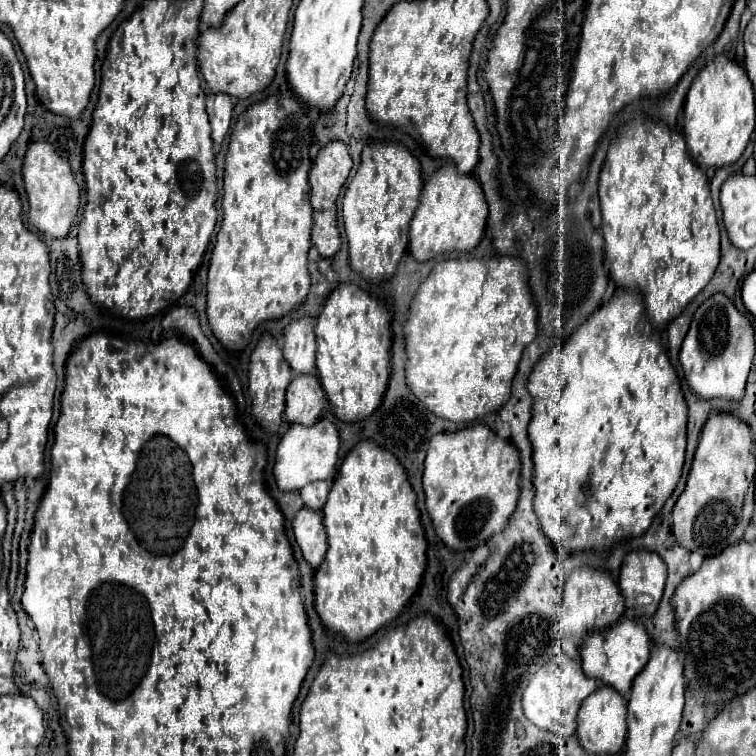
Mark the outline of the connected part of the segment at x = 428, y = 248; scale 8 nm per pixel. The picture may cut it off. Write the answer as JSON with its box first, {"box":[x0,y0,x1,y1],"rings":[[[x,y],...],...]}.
{"box":[409,161,487,261],"rings":[[[445,161],[429,179],[425,179],[421,203],[409,229],[409,251],[417,261],[427,261],[445,251],[471,251],[483,237],[487,219],[487,201],[479,181],[461,175],[453,161]]]}

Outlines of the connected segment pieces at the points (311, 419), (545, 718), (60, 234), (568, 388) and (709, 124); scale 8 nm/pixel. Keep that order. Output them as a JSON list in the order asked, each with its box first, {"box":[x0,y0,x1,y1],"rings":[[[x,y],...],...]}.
[{"box":[285,375,325,425],"rings":[[[295,375],[285,393],[285,419],[289,423],[313,425],[323,407],[325,407],[325,391],[315,375]]]},{"box":[523,655,597,737],"rings":[[[555,655],[529,679],[529,685],[523,693],[525,717],[545,731],[551,731],[561,737],[571,737],[577,731],[577,711],[581,707],[581,701],[589,697],[595,689],[597,681],[583,673],[579,661],[569,659],[565,655]]]},{"box":[23,143,79,239],"rings":[[[31,143],[25,153],[23,179],[29,195],[29,223],[51,239],[67,237],[79,211],[79,187],[69,163],[63,161],[49,143]]]},{"box":[527,289,689,551],"rings":[[[617,289],[613,297],[603,303],[585,323],[571,333],[571,337],[563,345],[551,347],[533,367],[529,381],[527,381],[527,391],[533,395],[533,419],[529,423],[529,441],[533,445],[533,465],[535,465],[535,475],[533,475],[533,487],[535,487],[535,515],[539,517],[543,533],[553,541],[553,545],[563,551],[579,551],[579,549],[611,549],[617,541],[623,537],[637,537],[641,535],[653,521],[655,513],[663,507],[663,503],[669,499],[673,493],[683,461],[685,461],[685,445],[687,445],[687,417],[689,409],[681,391],[679,377],[667,357],[667,351],[661,343],[661,333],[651,325],[643,321],[645,315],[645,303],[641,303],[641,293],[639,291],[625,291]]]},{"box":[683,55,755,167],"rings":[[[719,55],[707,63],[693,79],[685,99],[683,135],[689,147],[689,155],[701,167],[723,167],[735,163],[755,129],[755,97],[745,67],[731,61],[727,55]]]}]

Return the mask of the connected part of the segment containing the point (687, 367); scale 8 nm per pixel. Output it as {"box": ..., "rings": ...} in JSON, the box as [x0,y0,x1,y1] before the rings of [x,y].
{"box":[679,293,755,399],"rings":[[[715,293],[695,311],[691,327],[683,339],[679,361],[689,387],[703,399],[723,397],[741,399],[745,381],[755,355],[753,323],[735,309],[733,301],[723,293]]]}

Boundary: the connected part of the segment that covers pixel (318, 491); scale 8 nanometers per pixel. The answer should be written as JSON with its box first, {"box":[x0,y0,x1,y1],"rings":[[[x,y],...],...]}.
{"box":[299,479,333,511],"rings":[[[331,479],[321,481],[321,483],[309,483],[309,485],[305,485],[305,487],[299,491],[301,497],[303,497],[303,501],[305,501],[305,507],[315,509],[315,511],[321,511],[323,505],[327,503],[331,485],[333,485]]]}

